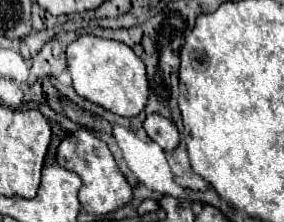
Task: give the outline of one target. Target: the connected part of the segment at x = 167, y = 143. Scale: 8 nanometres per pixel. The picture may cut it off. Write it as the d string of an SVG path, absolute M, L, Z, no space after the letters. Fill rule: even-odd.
M149 114L143 122L143 128L149 134L149 138L157 142L165 152L171 152L179 144L177 126L161 114Z

